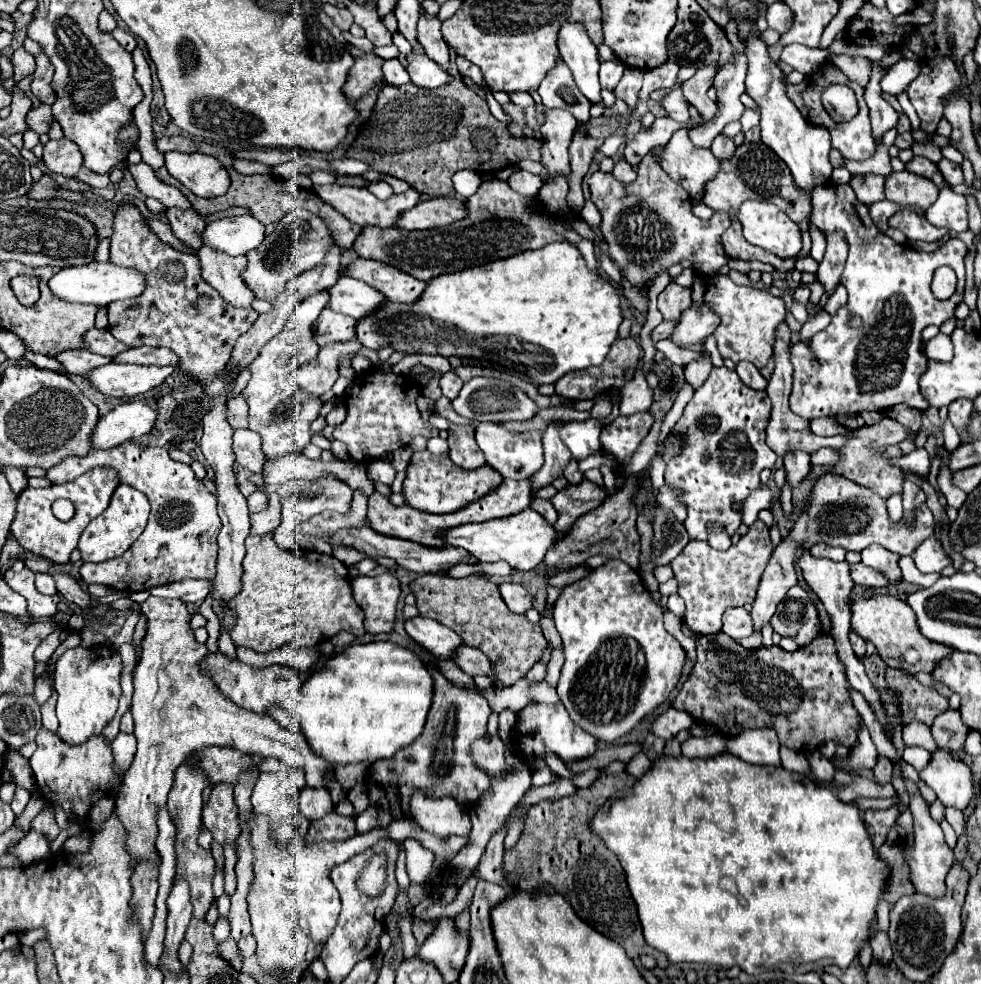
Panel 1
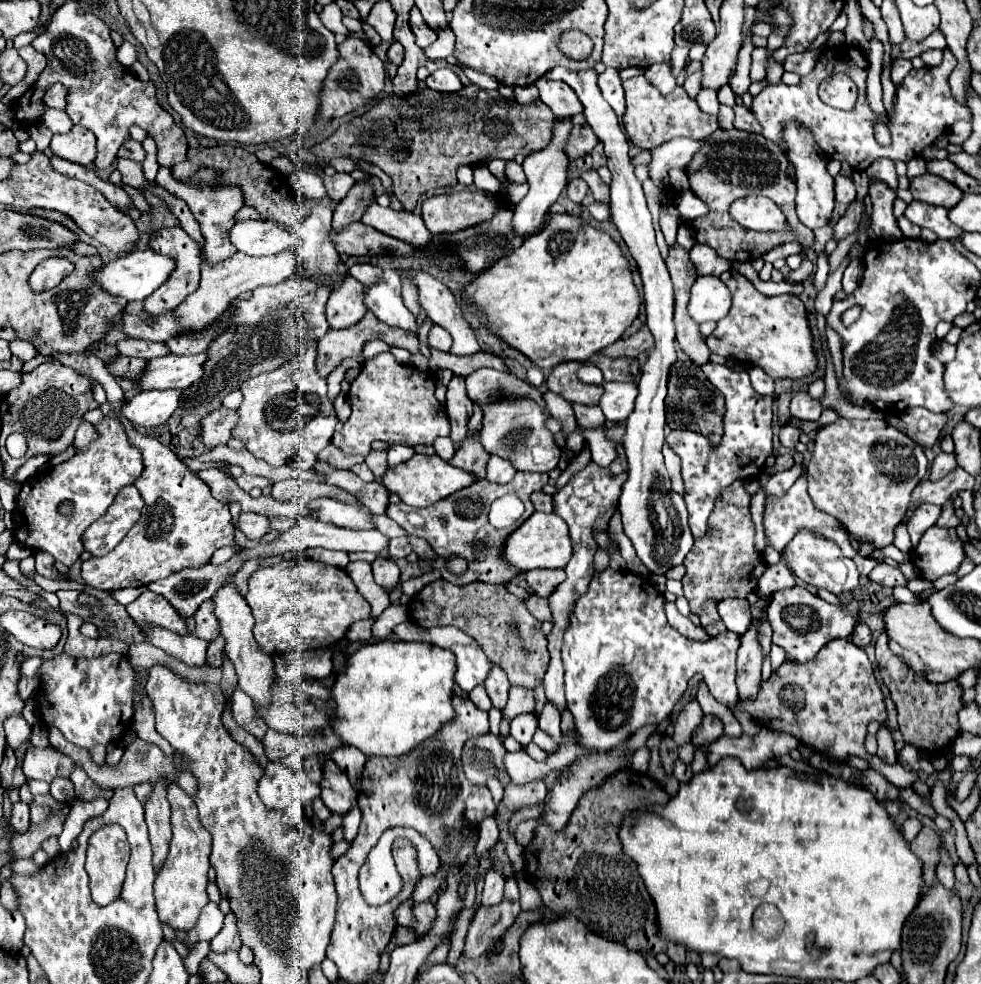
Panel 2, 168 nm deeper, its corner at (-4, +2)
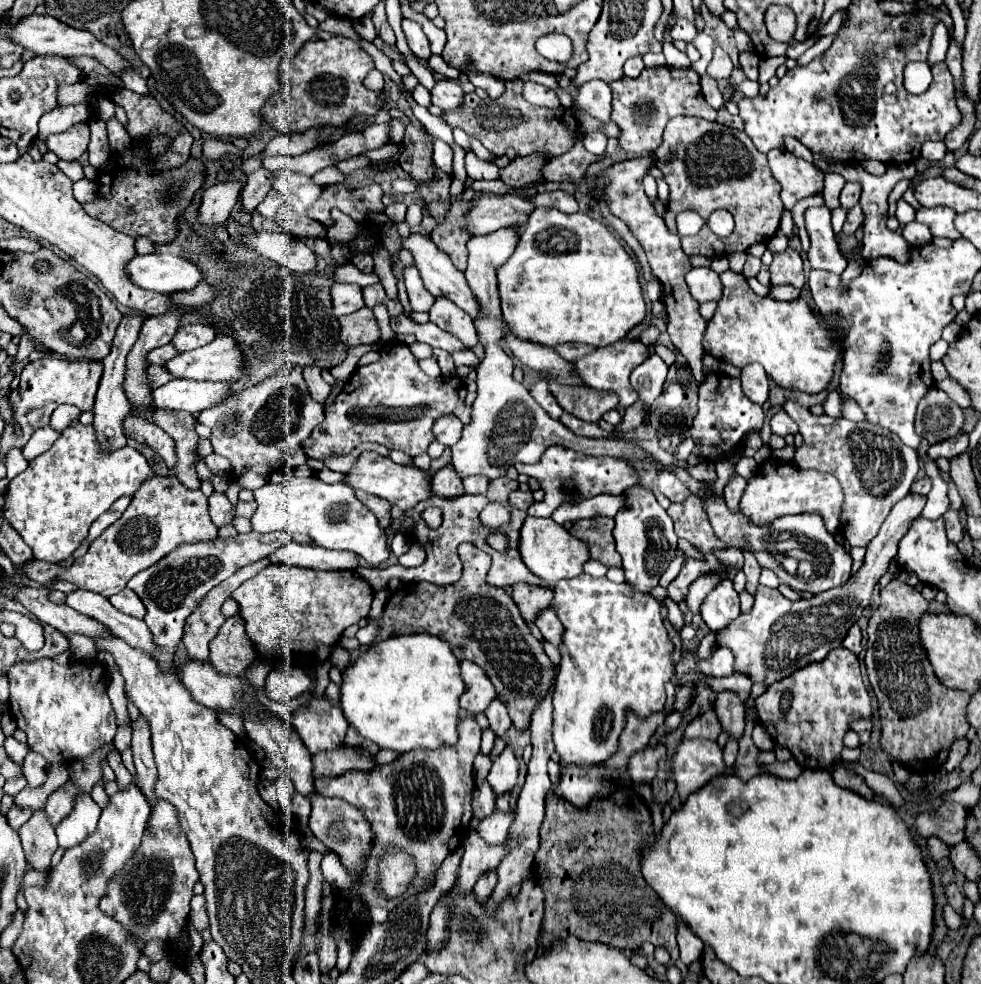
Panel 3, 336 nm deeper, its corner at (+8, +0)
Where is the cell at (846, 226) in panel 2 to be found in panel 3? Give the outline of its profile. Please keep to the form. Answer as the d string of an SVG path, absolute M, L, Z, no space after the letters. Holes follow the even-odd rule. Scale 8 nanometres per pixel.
M846 182L844 190L842 190L842 194L840 194L840 206L842 206L844 210L850 210L850 208L854 208L854 206L858 204L858 200L860 200L860 184L856 184L856 182Z

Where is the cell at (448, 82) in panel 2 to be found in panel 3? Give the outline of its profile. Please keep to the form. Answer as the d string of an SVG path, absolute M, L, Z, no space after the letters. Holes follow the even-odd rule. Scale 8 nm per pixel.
M438 80L430 92L432 96L432 104L440 106L442 110L454 110L462 104L462 98L464 98L464 92L462 88L452 82L452 80Z

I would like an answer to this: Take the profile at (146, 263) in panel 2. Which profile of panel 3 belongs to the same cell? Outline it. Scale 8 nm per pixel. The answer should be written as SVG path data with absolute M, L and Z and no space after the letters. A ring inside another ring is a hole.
M136 254L124 270L134 286L162 294L192 290L202 280L192 262L172 254Z

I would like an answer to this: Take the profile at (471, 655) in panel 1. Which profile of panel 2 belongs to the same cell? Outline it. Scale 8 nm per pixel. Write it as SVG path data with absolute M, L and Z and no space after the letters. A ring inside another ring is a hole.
M492 666L490 676L486 680L486 692L488 692L494 708L504 710L504 706L508 702L508 690L510 690L510 682L508 682L504 670L500 666Z

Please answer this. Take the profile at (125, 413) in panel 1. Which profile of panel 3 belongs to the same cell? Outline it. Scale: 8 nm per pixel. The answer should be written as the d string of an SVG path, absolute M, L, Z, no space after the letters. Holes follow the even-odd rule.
M170 380L168 384L152 390L152 408L202 412L232 396L226 382L198 382L198 380Z

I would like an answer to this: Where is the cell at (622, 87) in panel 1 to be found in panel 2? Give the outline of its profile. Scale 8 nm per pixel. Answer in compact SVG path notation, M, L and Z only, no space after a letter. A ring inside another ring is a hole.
M644 74L624 80L622 86L626 92L626 114L622 116L624 130L628 134L628 140L640 150L652 150L654 146L660 146L678 136L702 140L718 128L718 116L700 112L696 100L692 100L682 86L676 86L672 94L664 96L644 78Z

